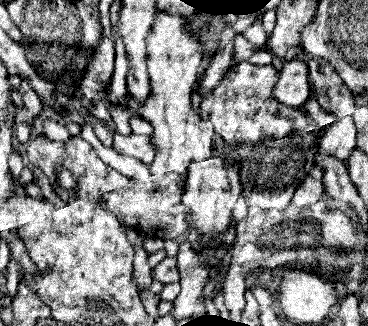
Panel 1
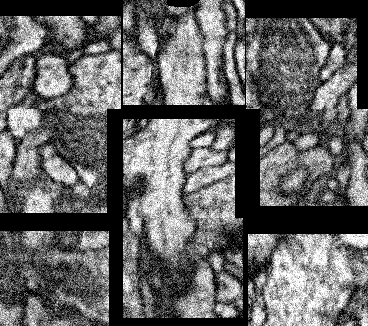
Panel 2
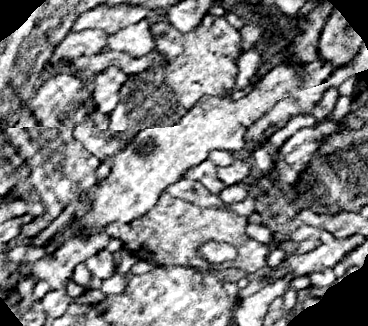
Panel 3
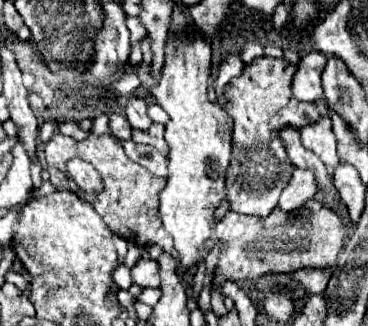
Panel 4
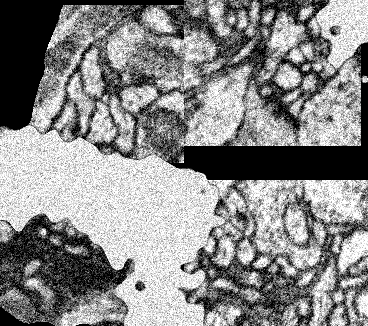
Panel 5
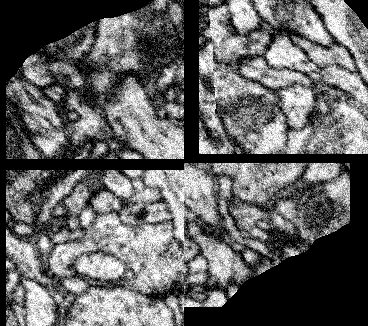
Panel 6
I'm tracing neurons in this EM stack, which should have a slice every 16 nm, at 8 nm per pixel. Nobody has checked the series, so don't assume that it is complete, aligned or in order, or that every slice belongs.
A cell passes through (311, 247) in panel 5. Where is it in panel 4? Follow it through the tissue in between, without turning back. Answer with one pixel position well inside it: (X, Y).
(129, 204)

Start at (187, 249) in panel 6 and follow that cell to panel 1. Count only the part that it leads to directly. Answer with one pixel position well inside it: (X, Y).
(167, 272)

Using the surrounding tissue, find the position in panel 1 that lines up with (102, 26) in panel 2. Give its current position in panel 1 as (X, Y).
(259, 37)

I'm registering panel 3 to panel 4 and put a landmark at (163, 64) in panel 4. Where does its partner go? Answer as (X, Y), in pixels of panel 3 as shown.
(256, 121)

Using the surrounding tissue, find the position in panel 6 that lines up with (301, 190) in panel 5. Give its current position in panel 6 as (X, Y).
(128, 286)

